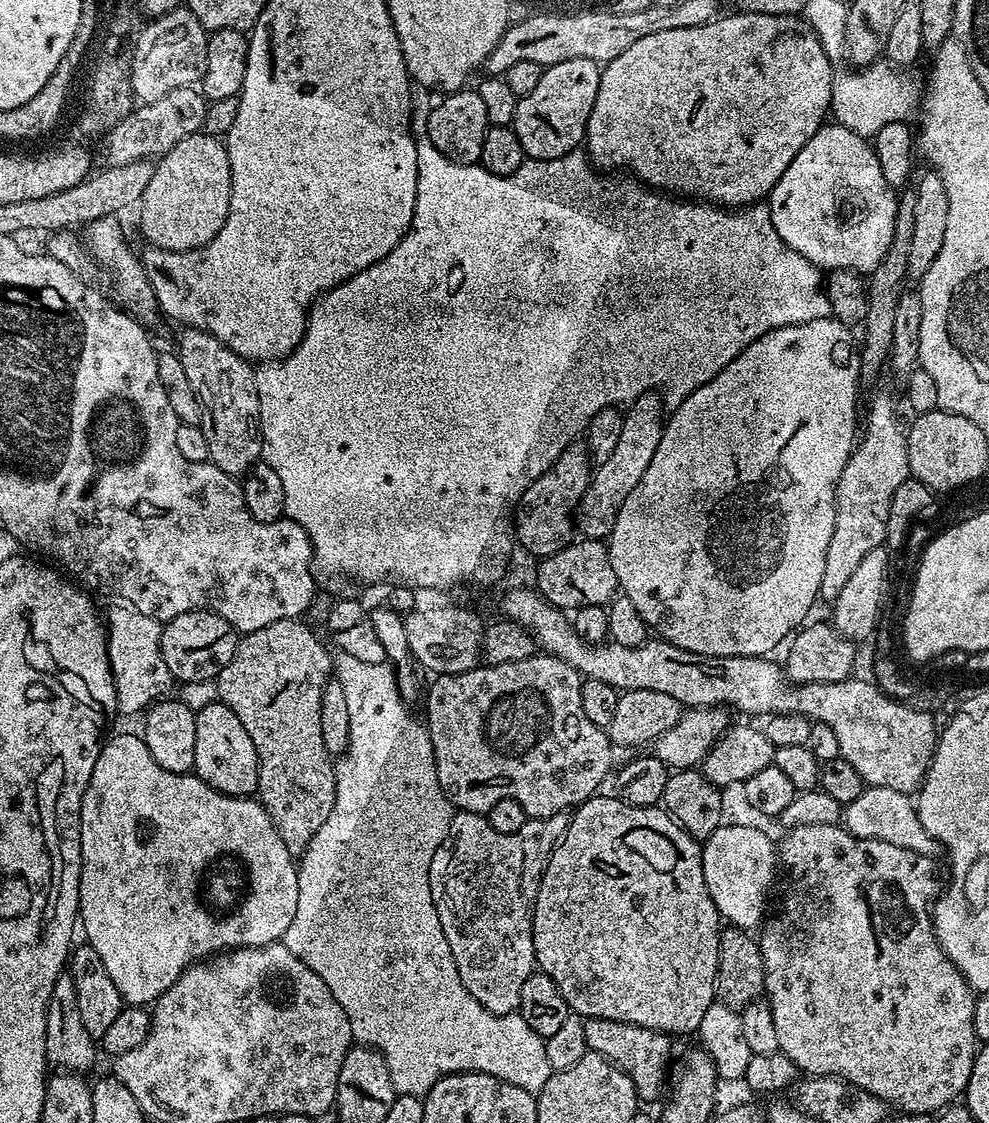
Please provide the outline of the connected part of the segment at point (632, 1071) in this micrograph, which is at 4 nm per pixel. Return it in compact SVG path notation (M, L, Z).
M606 1018L585 1019L584 1029L589 1052L597 1052L599 1056L606 1057L614 1066L622 1069L630 1078L630 1082L634 1082L637 1097L641 1101L654 1099L663 1088L665 1091L666 1081L670 1076L670 1065L673 1063L673 1041L669 1033L655 1032L649 1028L614 1022Z

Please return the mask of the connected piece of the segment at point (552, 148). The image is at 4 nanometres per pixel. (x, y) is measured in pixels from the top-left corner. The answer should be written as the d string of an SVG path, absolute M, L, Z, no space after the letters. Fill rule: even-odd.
M566 58L566 62L549 64L545 67L542 78L538 78L538 86L530 90L530 94L519 97L516 101L516 113L511 127L518 134L518 142L522 142L525 157L530 160L553 160L577 151L585 143L588 131L588 119L594 110L594 98L598 98L598 82L601 65L590 58Z

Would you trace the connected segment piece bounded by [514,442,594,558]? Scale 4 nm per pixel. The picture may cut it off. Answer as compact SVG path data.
M573 442L541 476L522 494L514 513L514 540L535 558L553 556L573 539L574 517L580 499L592 479L594 465L583 443Z

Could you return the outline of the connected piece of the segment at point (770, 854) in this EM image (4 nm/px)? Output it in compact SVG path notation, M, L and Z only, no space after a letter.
M725 822L703 841L700 853L706 890L710 890L710 898L721 917L734 928L759 929L766 916L764 907L768 904L772 875L778 872L778 848L774 840L760 828Z

